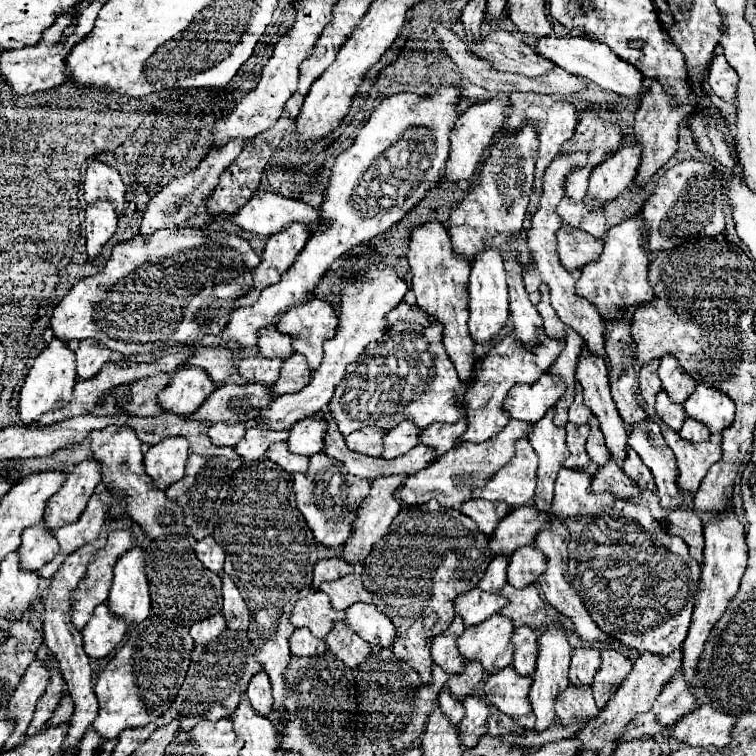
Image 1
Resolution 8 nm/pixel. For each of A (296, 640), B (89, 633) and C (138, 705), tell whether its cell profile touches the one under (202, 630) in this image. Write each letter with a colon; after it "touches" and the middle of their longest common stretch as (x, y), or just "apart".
A: apart
B: apart
C: touches (191, 636)

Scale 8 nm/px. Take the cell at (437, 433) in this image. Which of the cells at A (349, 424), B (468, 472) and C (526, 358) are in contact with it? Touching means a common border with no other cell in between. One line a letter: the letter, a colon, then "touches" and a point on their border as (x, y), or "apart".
A: touches (442, 423)
B: touches (447, 452)
C: touches (465, 429)

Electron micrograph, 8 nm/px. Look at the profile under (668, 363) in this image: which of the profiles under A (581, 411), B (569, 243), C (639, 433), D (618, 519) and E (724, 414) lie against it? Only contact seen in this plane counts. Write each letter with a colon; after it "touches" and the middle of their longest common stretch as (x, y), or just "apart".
A: apart
B: apart
C: apart
D: apart
E: touches (690, 394)

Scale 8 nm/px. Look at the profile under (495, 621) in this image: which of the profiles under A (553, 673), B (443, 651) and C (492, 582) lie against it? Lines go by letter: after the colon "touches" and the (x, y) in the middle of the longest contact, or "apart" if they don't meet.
A: apart
B: touches (457, 646)
C: apart

